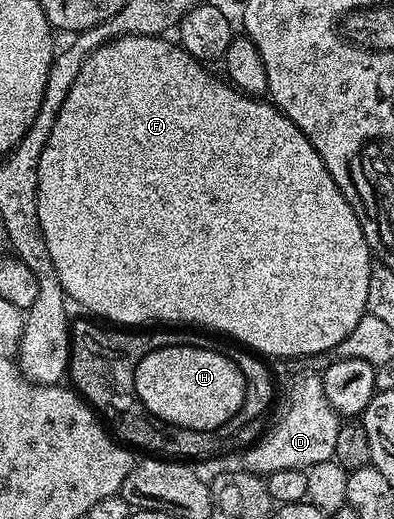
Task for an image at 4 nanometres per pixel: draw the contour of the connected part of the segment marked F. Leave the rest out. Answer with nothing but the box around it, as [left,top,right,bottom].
[37,35,375,359]

